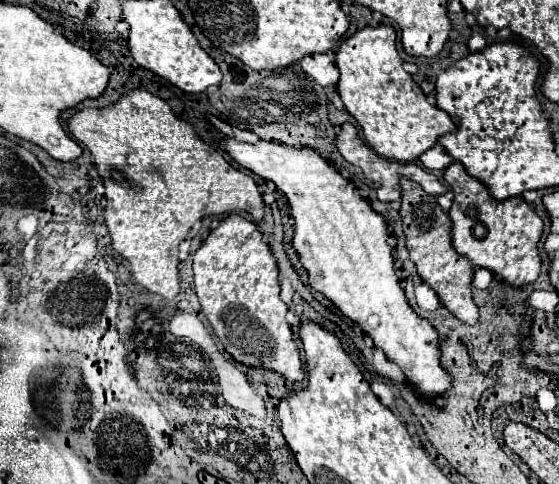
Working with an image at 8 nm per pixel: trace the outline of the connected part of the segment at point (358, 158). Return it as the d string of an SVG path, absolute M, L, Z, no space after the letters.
M345 123L345 125L341 127L341 133L337 135L335 143L337 143L339 153L345 157L345 161L347 161L347 163L361 167L361 171L365 173L365 177L373 183L373 187L375 187L375 191L377 191L379 201L395 201L395 199L399 199L399 197L401 197L401 185L399 185L399 179L401 179L401 177L407 177L407 179L411 179L411 181L419 183L419 185L425 189L425 193L429 193L429 195L443 195L443 193L447 191L447 187L445 187L445 185L441 185L441 183L439 183L439 179L437 179L433 173L429 173L429 171L421 169L419 165L415 165L415 163L389 161L389 159L385 159L385 157L377 155L377 153L375 153L375 151L373 151L373 149L371 149L371 147L369 147L361 137L359 137L357 129L355 129L351 123Z

